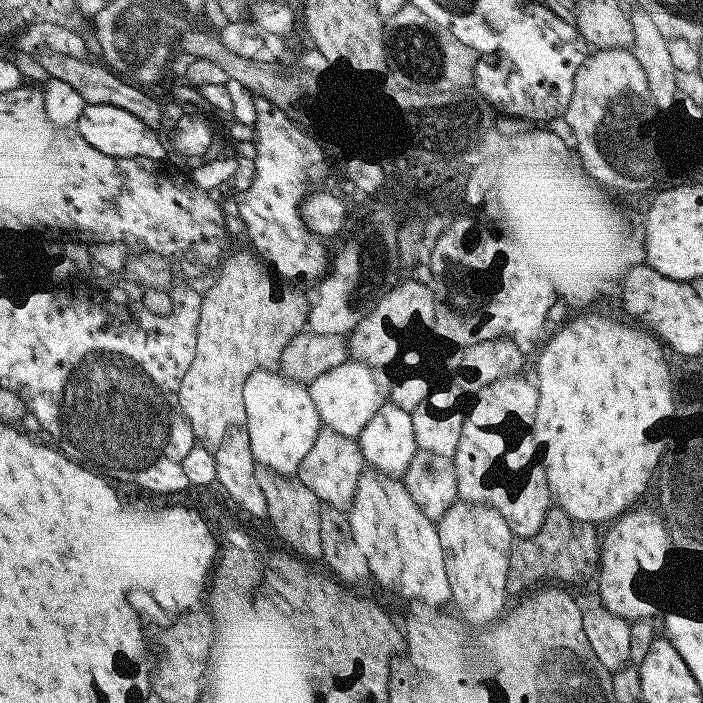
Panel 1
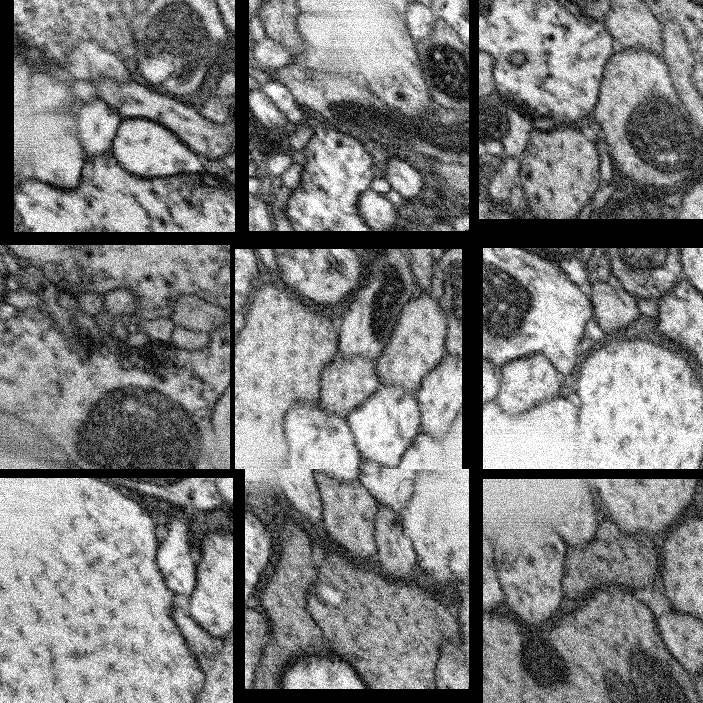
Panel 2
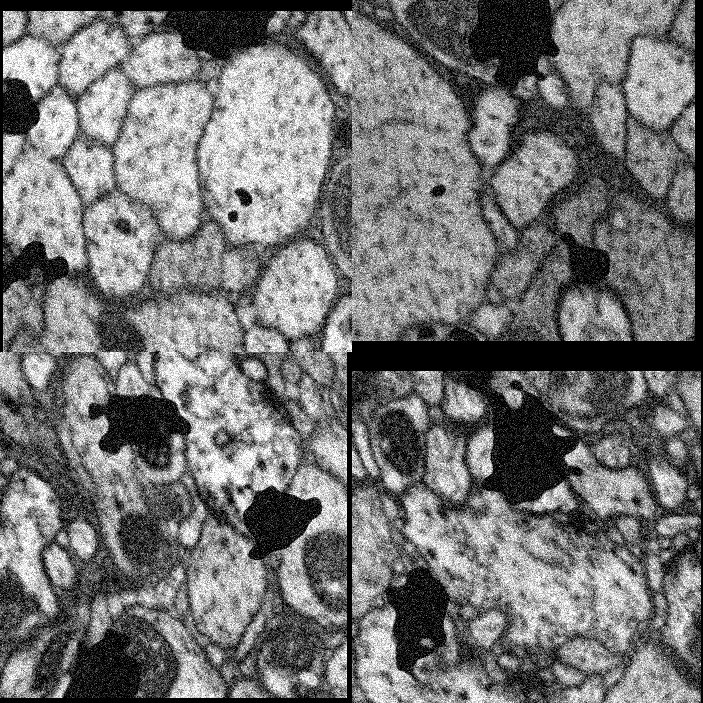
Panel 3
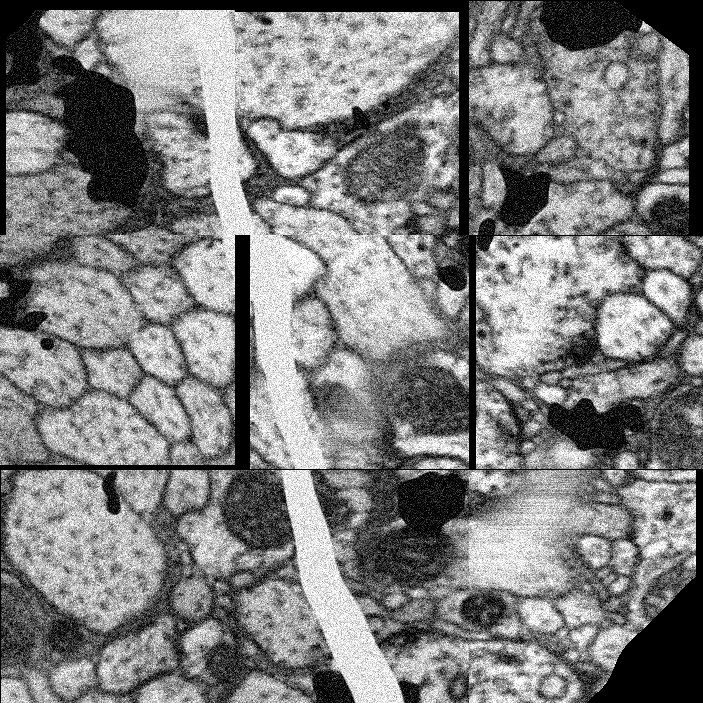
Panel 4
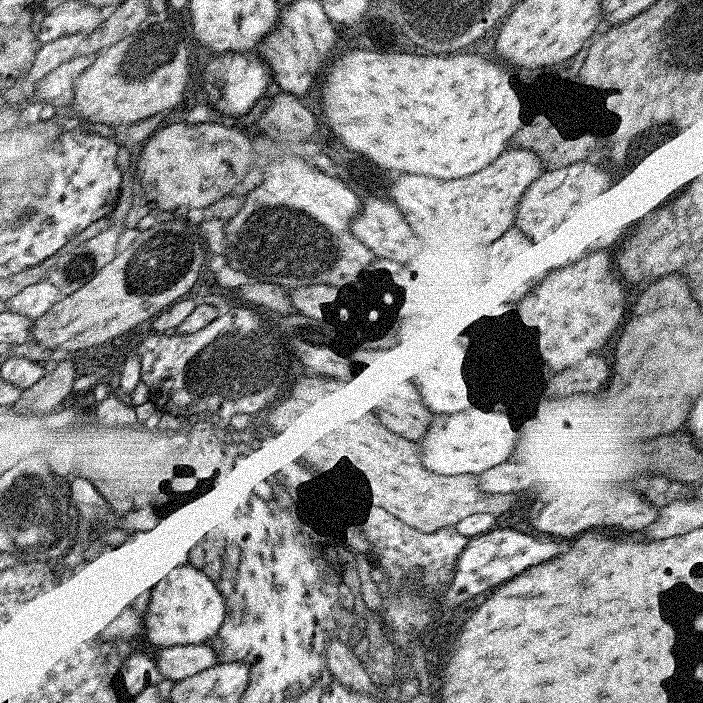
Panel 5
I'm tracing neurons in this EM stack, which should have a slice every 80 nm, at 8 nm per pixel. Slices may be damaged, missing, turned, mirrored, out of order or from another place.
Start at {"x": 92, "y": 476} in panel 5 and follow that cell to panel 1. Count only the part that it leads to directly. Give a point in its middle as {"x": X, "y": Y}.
{"x": 89, "y": 76}

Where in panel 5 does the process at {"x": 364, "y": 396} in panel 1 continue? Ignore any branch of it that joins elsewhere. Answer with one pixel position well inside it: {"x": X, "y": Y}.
{"x": 449, "y": 378}

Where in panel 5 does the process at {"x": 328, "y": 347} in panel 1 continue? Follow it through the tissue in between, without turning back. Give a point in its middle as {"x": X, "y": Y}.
{"x": 396, "y": 399}

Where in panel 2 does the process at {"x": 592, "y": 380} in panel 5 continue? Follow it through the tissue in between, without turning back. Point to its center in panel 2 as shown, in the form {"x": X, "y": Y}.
{"x": 396, "y": 556}

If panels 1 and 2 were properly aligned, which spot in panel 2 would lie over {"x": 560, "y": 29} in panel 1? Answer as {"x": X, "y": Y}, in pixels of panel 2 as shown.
{"x": 584, "y": 24}

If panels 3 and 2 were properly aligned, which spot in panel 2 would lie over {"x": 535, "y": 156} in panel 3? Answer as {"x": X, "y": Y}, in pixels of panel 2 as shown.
{"x": 226, "y": 567}

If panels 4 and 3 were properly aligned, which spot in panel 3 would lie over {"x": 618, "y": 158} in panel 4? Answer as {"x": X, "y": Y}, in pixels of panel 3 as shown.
{"x": 382, "y": 527}

